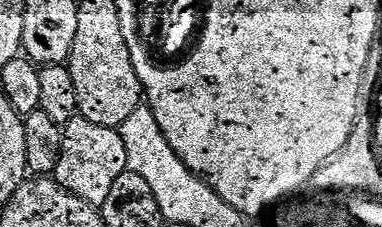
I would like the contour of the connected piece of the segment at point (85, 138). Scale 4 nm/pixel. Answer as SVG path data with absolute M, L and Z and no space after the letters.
M82 117L71 119L63 127L61 157L57 161L54 180L71 195L84 199L96 208L102 208L105 197L113 190L117 177L127 168L126 147L120 132L113 127L93 125Z

